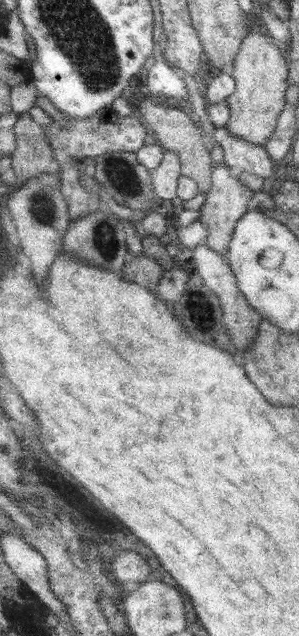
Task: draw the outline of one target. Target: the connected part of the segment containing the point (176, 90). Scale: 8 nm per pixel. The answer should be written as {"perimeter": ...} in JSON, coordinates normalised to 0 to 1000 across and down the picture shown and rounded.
{"perimeter":[[[518,83],[518,101],[498,110],[492,134],[498,146],[512,146],[515,156],[559,153],[565,157],[612,156],[629,159],[625,135],[609,119],[575,110],[552,101],[552,94],[538,93],[538,83]]]}

